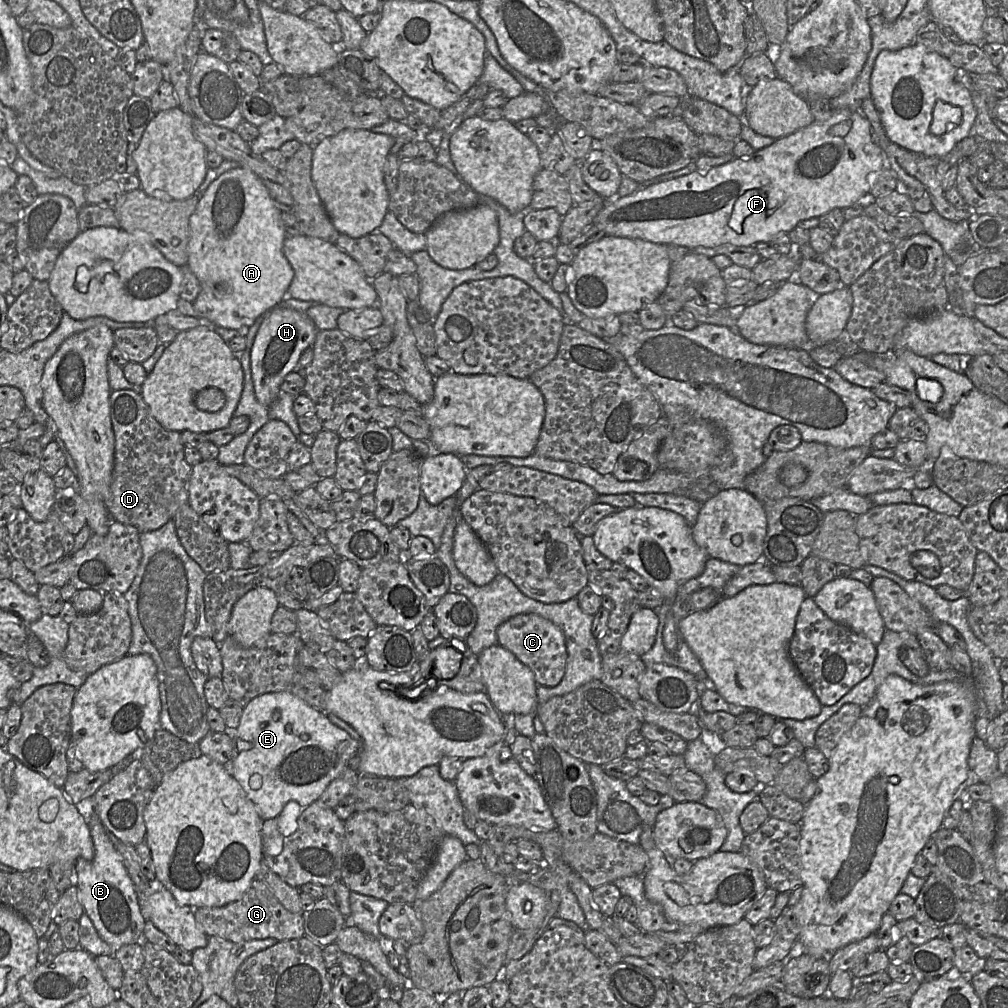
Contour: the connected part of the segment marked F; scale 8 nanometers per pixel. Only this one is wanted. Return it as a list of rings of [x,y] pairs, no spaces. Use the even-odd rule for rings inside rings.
[[[849,109],[832,110],[826,121],[814,121],[754,151],[750,157],[735,157],[726,164],[707,170],[642,186],[625,197],[606,199],[605,207],[594,218],[593,224],[607,235],[641,238],[688,249],[698,246],[712,248],[721,244],[754,246],[758,242],[768,242],[779,235],[788,234],[802,220],[820,217],[835,208],[844,209],[862,203],[885,167],[885,155],[872,140],[872,128],[867,118],[861,112]],[[841,122],[850,122],[848,133],[845,136],[832,135],[831,127]]]

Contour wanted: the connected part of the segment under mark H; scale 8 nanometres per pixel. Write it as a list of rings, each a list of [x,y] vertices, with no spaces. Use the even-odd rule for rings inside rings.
[[[285,307],[273,308],[262,322],[251,349],[251,373],[255,396],[264,406],[276,400],[285,376],[294,371],[302,353],[313,346],[318,329],[304,312]]]

